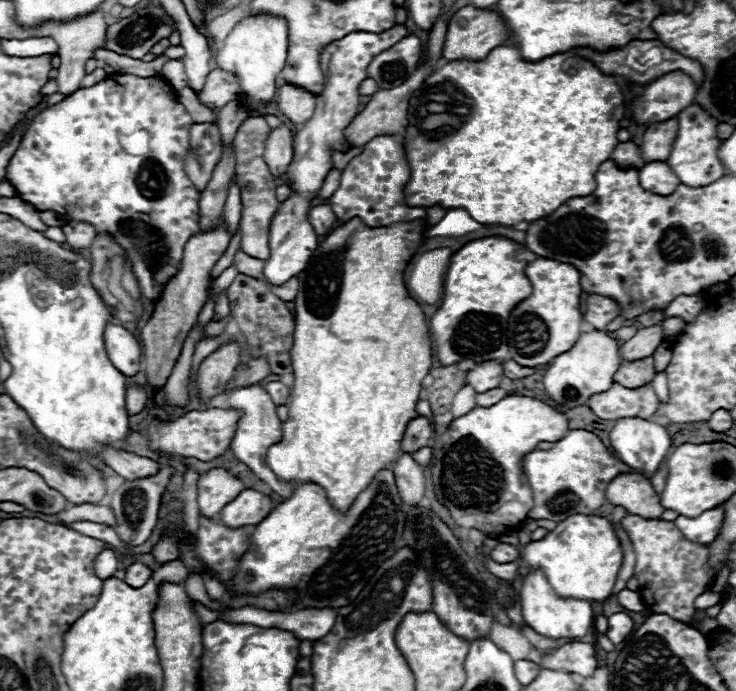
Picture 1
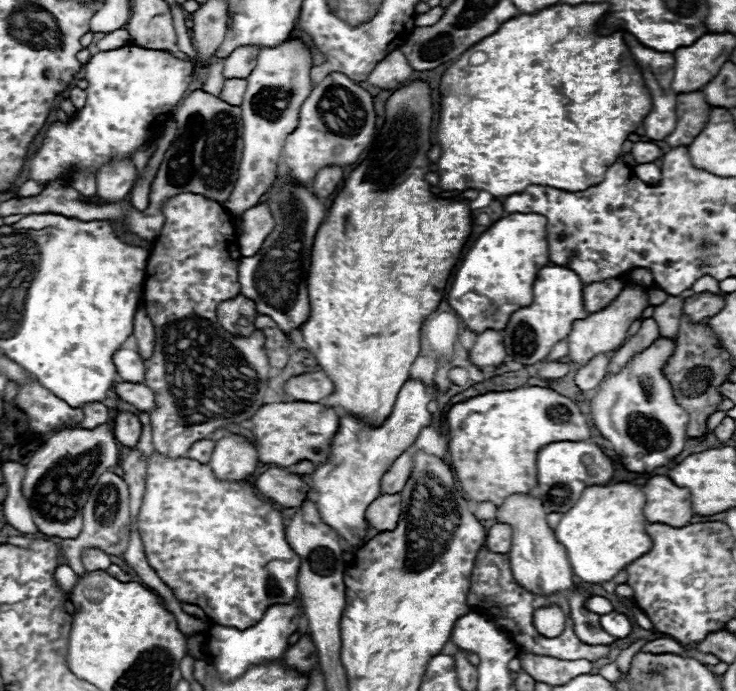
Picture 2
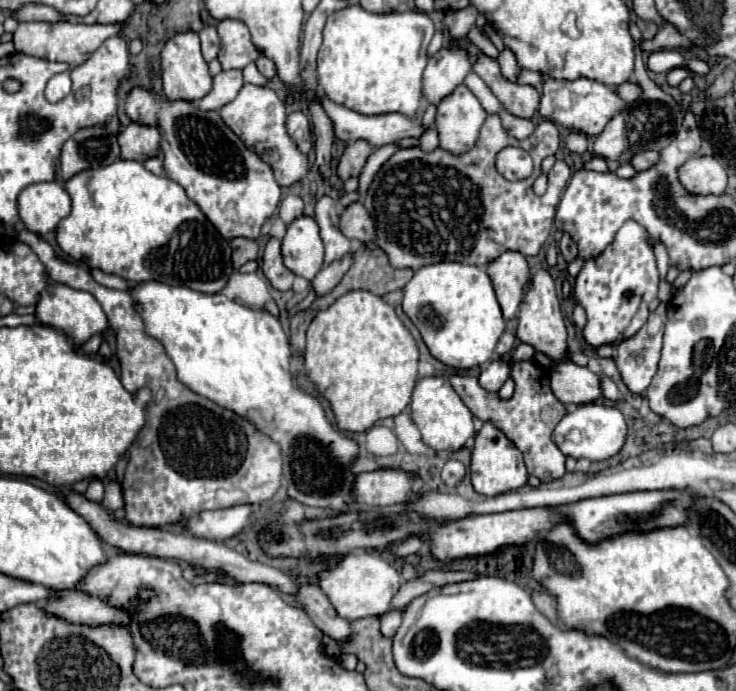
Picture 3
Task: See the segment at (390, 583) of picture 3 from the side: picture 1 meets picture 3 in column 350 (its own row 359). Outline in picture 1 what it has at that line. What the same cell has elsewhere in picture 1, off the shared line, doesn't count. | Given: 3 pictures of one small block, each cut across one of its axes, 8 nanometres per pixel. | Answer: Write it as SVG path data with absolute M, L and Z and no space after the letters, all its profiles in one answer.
M606 330L582 332L576 344L568 352L556 356L550 362L550 368L544 374L544 388L552 400L556 400L566 408L582 406L588 402L592 394L604 392L606 388L610 388L610 384L614 382L612 376L618 370L620 362L622 362L620 346L618 346L618 340L610 336L610 332Z

